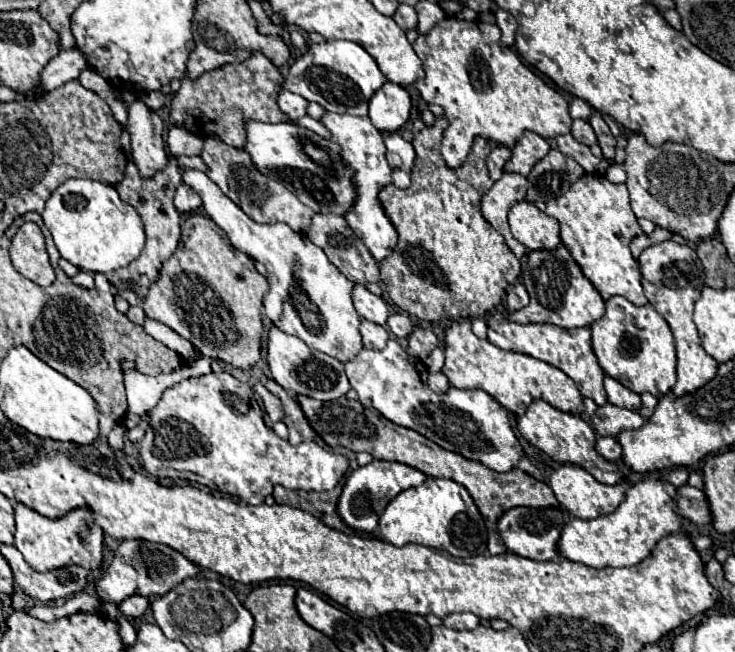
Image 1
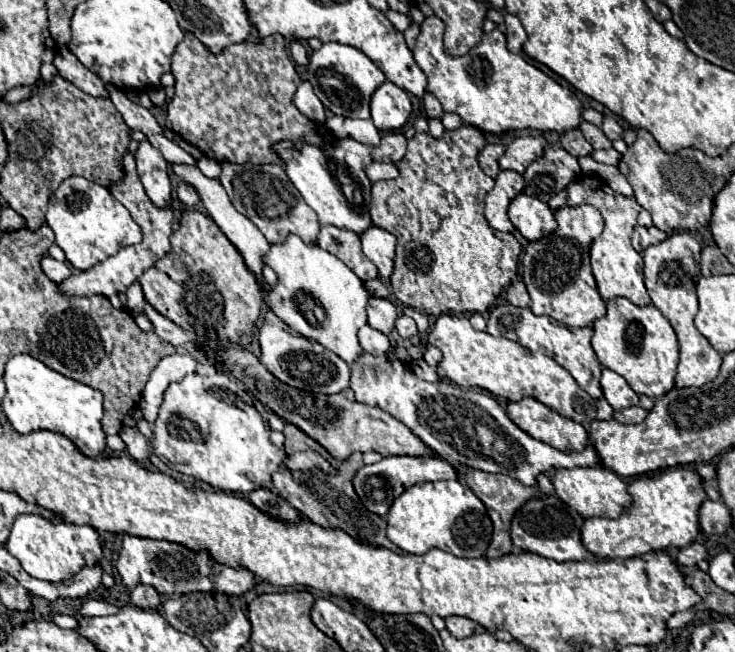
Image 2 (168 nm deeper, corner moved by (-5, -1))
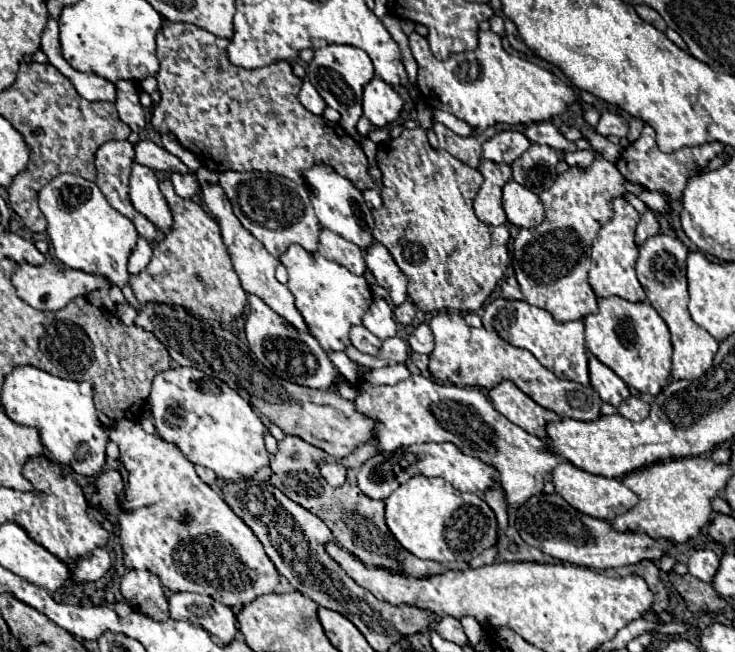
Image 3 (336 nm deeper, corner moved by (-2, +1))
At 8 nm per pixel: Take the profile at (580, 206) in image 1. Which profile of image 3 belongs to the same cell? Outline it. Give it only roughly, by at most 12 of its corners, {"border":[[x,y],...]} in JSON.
{"border":[[614,198],[592,244],[598,298],[644,302],[634,266],[638,212]]}

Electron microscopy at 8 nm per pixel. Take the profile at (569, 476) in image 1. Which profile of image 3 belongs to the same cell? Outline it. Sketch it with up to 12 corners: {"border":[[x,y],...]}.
{"border":[[560,462],[556,492],[576,510],[612,520],[638,496],[614,478]]}

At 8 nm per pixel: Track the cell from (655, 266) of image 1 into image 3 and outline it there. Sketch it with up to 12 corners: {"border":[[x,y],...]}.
{"border":[[656,234],[636,276],[674,346],[672,376],[700,378],[718,340],[688,312],[688,248]]}

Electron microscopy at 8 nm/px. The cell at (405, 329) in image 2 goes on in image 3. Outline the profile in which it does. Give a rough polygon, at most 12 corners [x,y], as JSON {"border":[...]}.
{"border":[[410,300],[394,308],[402,326],[412,324],[414,304]]}

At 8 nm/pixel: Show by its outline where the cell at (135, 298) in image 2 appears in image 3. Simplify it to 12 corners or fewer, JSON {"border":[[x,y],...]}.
{"border":[[138,236],[128,260],[130,274],[142,272],[152,258],[150,242]]}

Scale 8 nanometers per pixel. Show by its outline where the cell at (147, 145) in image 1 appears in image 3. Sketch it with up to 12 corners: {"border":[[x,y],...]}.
{"border":[[132,164],[130,200],[164,234],[172,214],[150,168]]}

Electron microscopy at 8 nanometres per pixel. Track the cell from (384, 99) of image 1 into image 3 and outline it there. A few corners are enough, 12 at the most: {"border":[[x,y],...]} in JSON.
{"border":[[382,78],[364,86],[364,116],[378,128],[394,122],[402,98]]}

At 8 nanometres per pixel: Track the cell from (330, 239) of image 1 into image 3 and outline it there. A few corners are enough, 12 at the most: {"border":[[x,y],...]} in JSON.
{"border":[[326,230],[318,252],[352,274],[366,270],[362,250]]}

